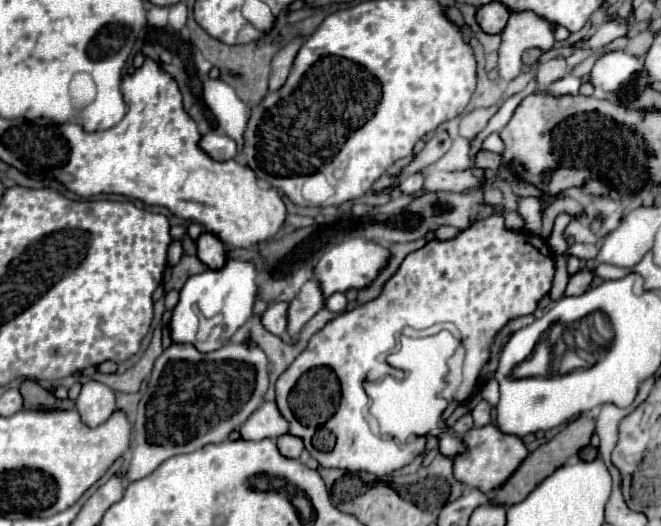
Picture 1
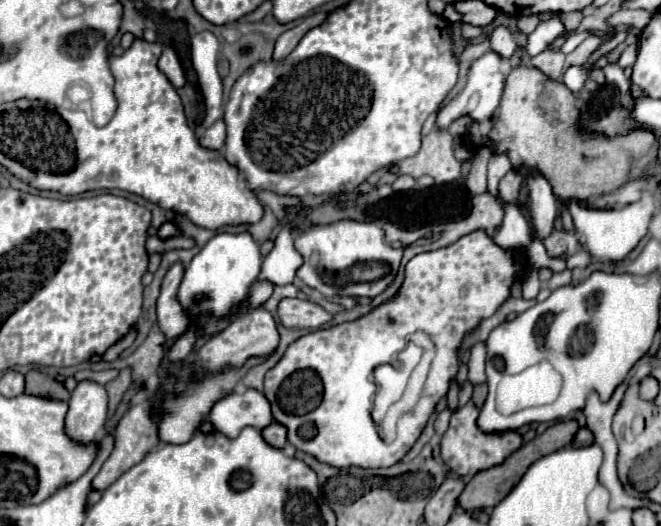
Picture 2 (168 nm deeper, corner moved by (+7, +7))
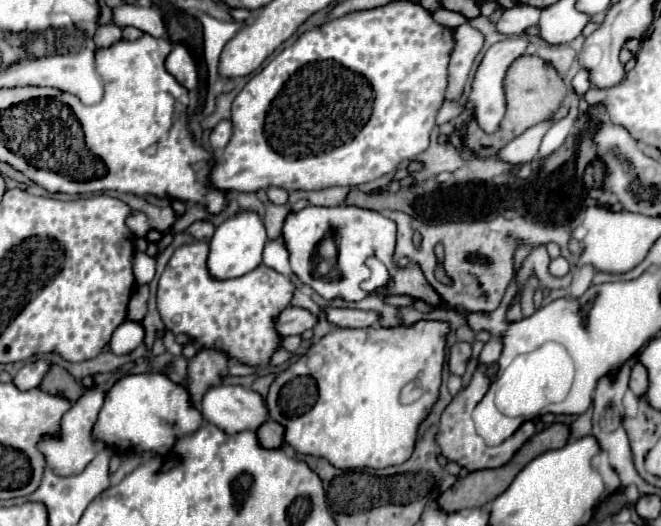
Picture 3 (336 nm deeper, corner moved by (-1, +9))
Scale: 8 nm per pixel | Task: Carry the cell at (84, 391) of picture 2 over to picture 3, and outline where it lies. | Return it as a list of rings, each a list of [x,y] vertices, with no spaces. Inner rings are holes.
[[[92,387],[88,389],[72,407],[70,411],[64,413],[62,421],[60,421],[60,435],[48,435],[40,439],[40,453],[44,453],[46,465],[54,471],[60,473],[62,477],[70,477],[76,473],[82,473],[84,467],[96,457],[96,443],[92,439],[92,427],[98,419],[100,407],[104,403],[104,395],[106,391],[102,387]]]

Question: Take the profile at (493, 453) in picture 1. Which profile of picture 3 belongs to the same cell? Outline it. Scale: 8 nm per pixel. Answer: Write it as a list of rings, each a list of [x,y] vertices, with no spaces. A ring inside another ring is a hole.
[[[478,365],[468,387],[460,389],[460,393],[450,401],[450,405],[444,409],[442,417],[440,417],[440,425],[438,425],[438,433],[436,433],[436,443],[440,445],[440,451],[442,455],[448,459],[448,461],[456,461],[458,465],[462,465],[464,469],[468,471],[478,471],[478,469],[490,469],[490,467],[500,467],[500,465],[506,465],[512,455],[522,447],[524,441],[528,441],[532,435],[534,435],[534,423],[532,421],[526,421],[524,425],[520,425],[520,429],[510,437],[506,439],[502,445],[498,447],[488,447],[484,445],[482,437],[478,437],[476,429],[474,429],[474,421],[472,421],[472,409],[478,405],[478,401],[484,397],[484,393],[488,391],[488,385],[490,385],[490,377],[486,375],[486,365]]]

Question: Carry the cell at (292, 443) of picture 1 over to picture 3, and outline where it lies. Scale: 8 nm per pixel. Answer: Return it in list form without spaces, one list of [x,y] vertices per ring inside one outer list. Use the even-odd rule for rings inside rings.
[[[266,421],[264,425],[260,425],[260,429],[256,429],[256,435],[260,445],[264,445],[266,449],[278,449],[282,445],[284,427],[276,421]]]

